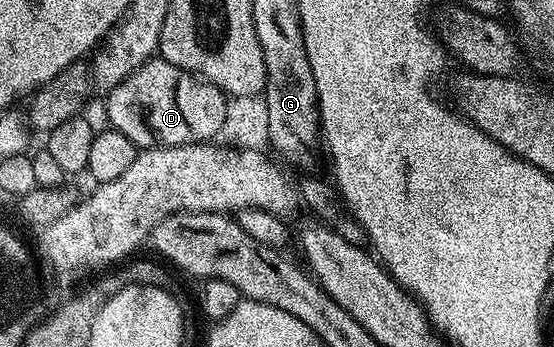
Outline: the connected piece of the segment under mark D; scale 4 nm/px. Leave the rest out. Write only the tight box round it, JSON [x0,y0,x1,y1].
[105,58,226,150]

